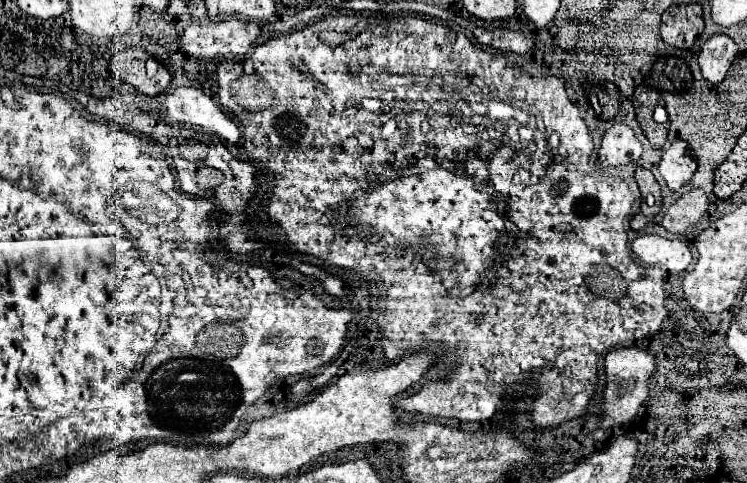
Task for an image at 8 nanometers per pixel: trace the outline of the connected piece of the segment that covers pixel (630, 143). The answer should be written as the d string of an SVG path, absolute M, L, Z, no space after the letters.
M614 125L602 135L598 149L598 163L602 167L618 167L638 161L642 155L642 145L628 125Z

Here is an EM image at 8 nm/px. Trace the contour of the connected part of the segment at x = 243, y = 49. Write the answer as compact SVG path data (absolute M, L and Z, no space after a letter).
M186 11L176 13L176 31L178 31L178 43L182 51L190 53L208 53L216 57L226 55L246 55L252 51L254 43L260 41L260 21L244 21L238 17L226 17L226 19L188 19Z

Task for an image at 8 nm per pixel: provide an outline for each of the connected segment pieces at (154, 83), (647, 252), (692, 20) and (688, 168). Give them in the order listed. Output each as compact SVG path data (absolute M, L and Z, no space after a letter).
M144 49L122 51L112 59L112 67L118 69L118 77L124 79L124 83L134 85L140 93L158 95L170 85L172 75L164 67L160 67L154 77L148 77L146 61L148 61L148 53Z
M640 235L632 241L632 251L646 265L662 265L670 273L682 273L692 261L692 253L684 241L670 241L660 235Z
M698 3L672 5L662 15L660 37L664 43L678 49L692 49L698 35L704 31L702 7Z
M674 141L668 149L664 149L658 165L660 175L672 191L678 191L682 185L686 185L696 173L696 167L698 165L688 153L688 145L684 141Z

